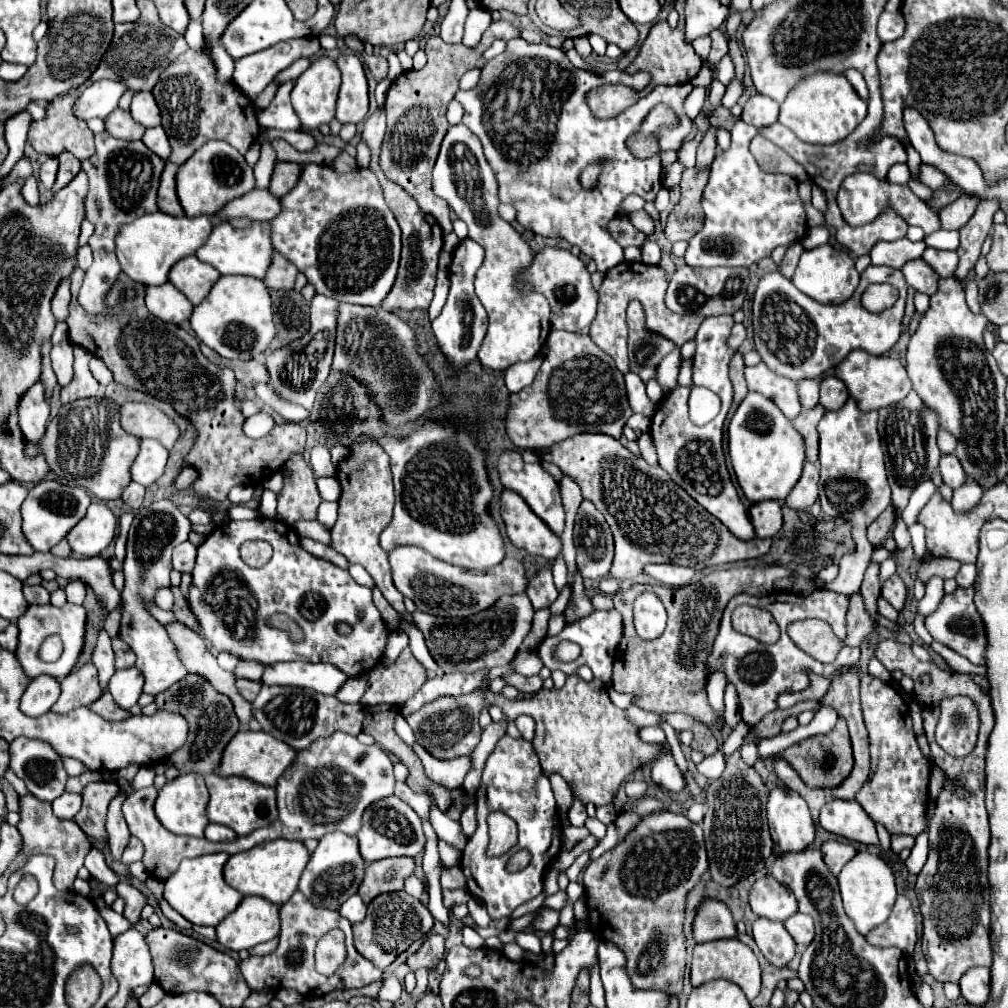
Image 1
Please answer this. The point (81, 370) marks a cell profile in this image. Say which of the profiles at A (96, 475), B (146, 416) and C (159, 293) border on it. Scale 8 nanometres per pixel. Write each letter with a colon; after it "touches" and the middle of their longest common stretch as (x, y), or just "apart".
A: touches (80, 398)
B: apart
C: apart

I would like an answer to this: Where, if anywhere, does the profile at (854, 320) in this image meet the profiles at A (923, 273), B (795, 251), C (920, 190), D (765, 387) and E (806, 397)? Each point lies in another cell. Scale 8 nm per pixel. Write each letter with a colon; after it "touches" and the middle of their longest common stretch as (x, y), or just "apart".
A: touches (904, 276)
B: touches (784, 276)
C: apart
D: touches (776, 372)
E: touches (808, 378)

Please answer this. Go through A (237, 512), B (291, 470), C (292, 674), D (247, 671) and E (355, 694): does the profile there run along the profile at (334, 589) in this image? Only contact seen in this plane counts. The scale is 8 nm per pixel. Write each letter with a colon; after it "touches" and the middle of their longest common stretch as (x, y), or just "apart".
A: touches (242, 520)
B: touches (283, 522)
C: touches (340, 669)
D: touches (251, 660)
E: touches (357, 675)

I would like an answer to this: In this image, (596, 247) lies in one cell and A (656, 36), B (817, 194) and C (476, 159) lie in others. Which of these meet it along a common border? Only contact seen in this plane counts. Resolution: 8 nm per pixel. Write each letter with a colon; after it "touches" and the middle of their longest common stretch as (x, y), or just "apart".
A: touches (671, 84)
B: apart
C: touches (486, 159)

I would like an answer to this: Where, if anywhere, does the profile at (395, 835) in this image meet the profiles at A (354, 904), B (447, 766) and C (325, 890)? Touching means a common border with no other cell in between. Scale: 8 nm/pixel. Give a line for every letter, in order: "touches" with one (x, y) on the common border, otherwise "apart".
A: apart
B: apart
C: touches (359, 852)

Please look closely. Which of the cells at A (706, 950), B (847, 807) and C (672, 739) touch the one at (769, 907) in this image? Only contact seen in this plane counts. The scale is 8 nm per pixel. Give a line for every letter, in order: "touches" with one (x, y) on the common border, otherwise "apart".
A: apart
B: apart
C: apart

